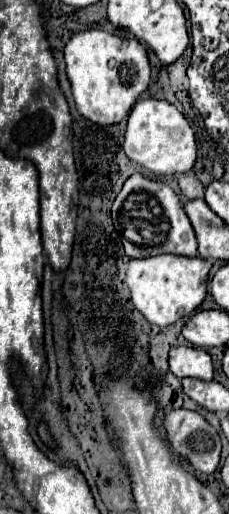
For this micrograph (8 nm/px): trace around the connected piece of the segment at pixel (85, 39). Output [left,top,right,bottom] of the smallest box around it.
[64,30,150,126]

